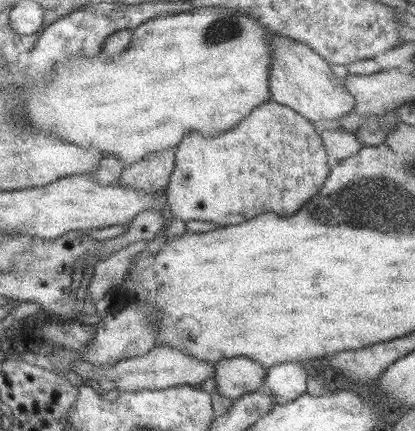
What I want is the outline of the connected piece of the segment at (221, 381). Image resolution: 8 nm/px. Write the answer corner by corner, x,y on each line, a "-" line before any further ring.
232,357
213,363
215,393
231,401
260,388
265,368
247,357

